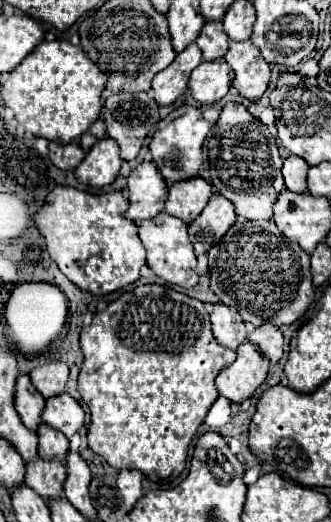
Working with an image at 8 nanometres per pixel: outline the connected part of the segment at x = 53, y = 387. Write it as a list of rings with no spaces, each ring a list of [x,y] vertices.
[[[51,361],[51,363],[35,367],[29,375],[31,375],[31,381],[37,387],[37,391],[45,399],[49,399],[49,397],[63,393],[65,383],[67,383],[67,375],[69,375],[69,367],[67,367],[67,363]]]

